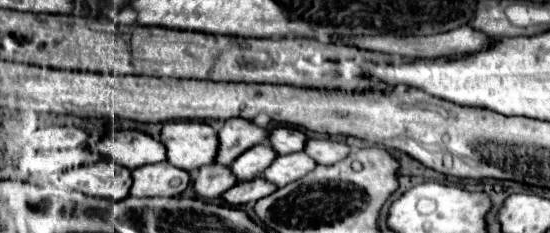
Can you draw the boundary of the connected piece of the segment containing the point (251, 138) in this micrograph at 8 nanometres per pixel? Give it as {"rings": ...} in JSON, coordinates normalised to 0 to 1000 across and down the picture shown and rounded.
{"rings":[[[416,506],[398,558],[398,704],[420,704],[431,670],[453,644],[464,618],[478,618],[489,584],[485,549],[475,549],[445,506]]]}

